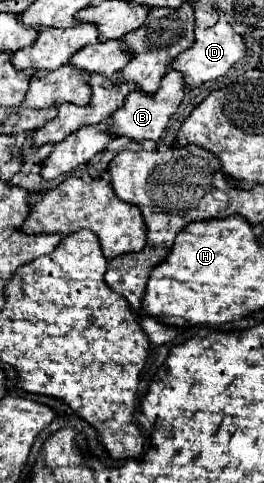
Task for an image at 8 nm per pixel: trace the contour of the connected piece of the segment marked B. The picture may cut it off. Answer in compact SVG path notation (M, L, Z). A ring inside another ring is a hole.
M168 71L164 75L164 79L160 81L160 91L156 91L152 95L146 95L142 91L132 91L126 97L124 105L112 115L112 123L110 123L110 127L106 131L110 135L114 135L114 137L128 137L128 139L132 139L136 143L146 141L146 139L158 141L158 137L162 135L170 115L178 109L182 97L184 97L184 81L182 81L182 77L176 71Z

